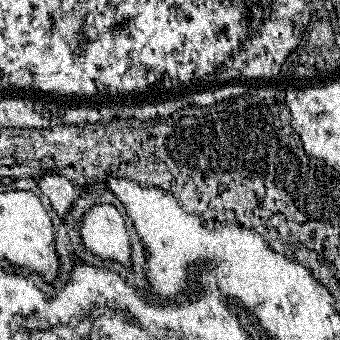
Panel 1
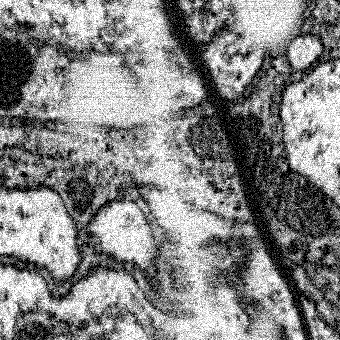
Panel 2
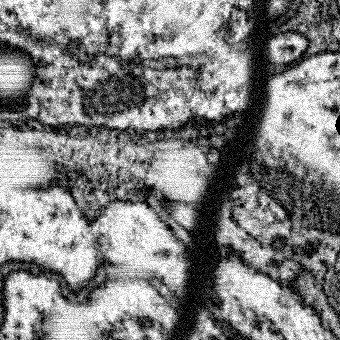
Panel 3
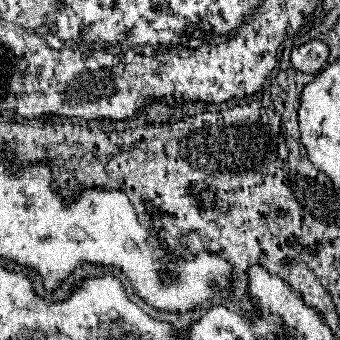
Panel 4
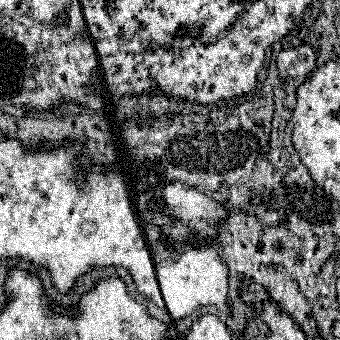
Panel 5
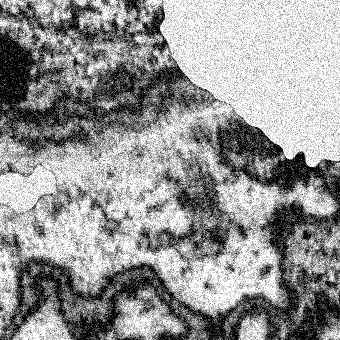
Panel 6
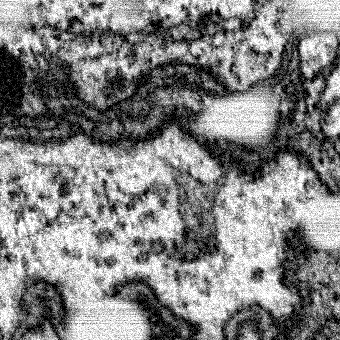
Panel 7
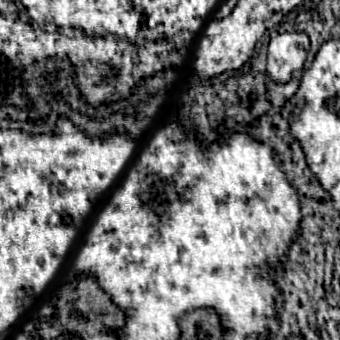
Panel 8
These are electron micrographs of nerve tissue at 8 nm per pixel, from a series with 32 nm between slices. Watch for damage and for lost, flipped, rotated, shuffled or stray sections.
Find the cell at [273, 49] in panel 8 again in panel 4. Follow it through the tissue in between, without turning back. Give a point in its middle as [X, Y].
[311, 58]

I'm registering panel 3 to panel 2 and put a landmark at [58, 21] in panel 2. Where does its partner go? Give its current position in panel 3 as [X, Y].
[60, 26]

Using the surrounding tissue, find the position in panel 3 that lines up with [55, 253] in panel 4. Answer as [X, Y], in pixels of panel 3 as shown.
[79, 260]

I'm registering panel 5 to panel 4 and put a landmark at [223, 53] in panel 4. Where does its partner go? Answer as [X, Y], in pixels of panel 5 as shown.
[213, 57]

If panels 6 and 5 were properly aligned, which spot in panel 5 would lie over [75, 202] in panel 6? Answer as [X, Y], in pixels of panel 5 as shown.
[54, 204]

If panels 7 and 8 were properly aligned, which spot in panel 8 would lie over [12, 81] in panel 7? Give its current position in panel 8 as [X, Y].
[5, 76]

